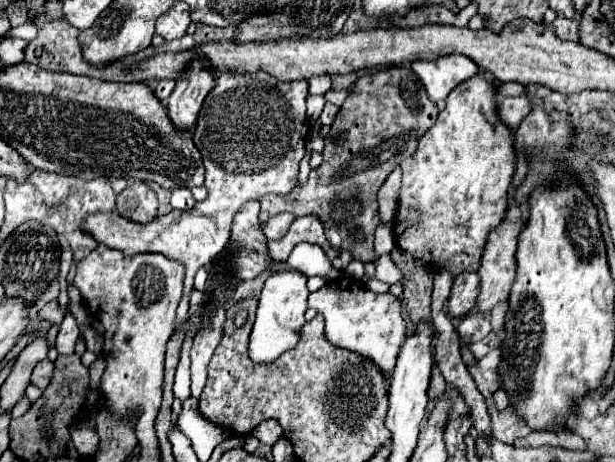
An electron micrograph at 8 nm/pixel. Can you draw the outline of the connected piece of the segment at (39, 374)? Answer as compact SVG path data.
M41 360L41 362L33 368L31 384L37 386L39 390L45 390L45 386L47 386L49 380L51 380L51 374L53 374L53 362L49 362L49 360Z

